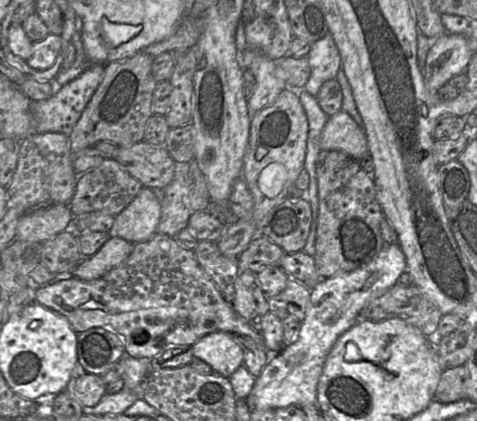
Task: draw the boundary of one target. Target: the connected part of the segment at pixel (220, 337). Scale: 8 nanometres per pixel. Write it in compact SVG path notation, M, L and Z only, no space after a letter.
M213 332L191 346L194 357L208 363L217 374L229 378L244 362L243 346L230 334Z

